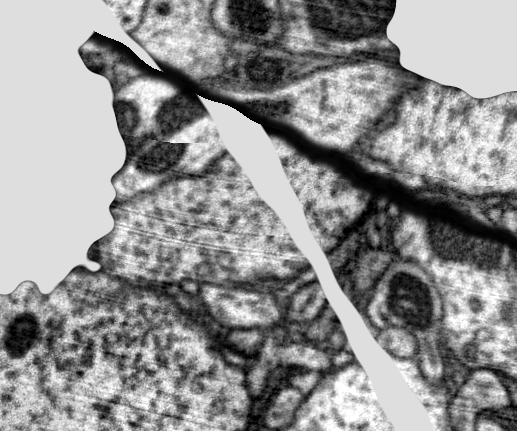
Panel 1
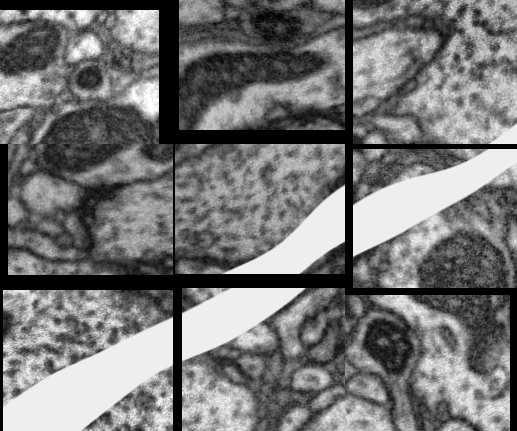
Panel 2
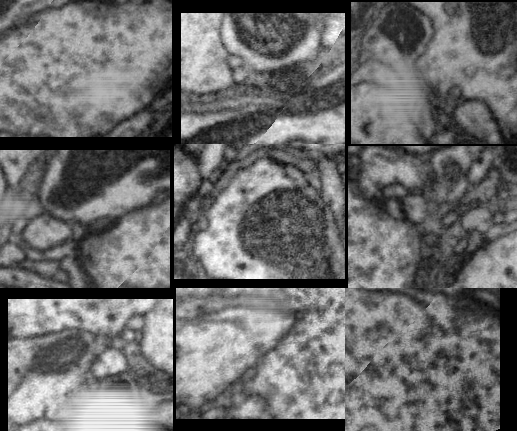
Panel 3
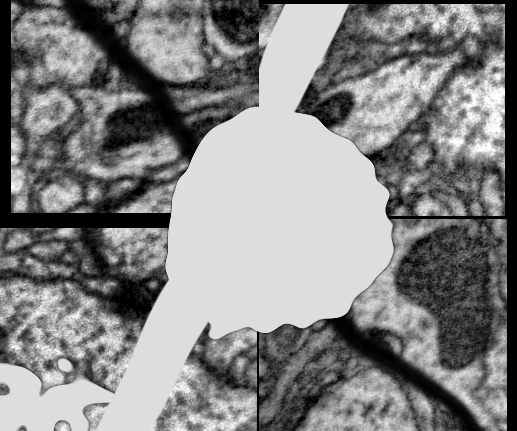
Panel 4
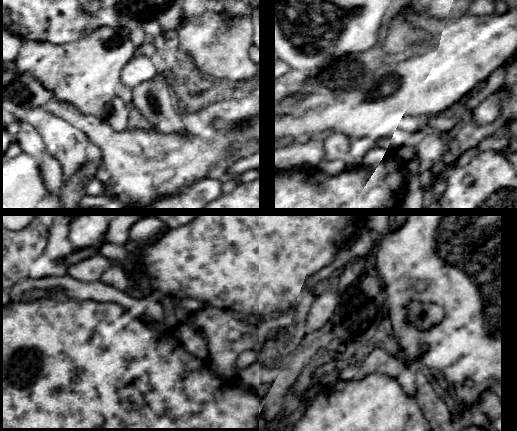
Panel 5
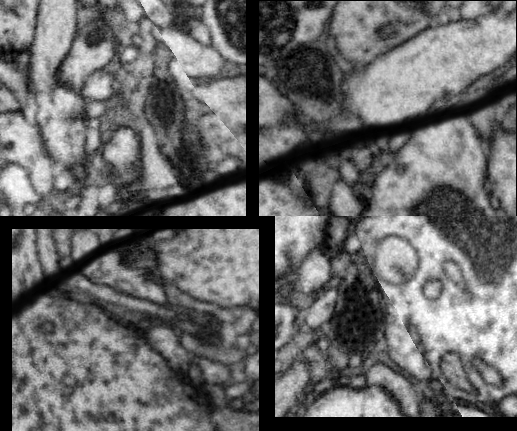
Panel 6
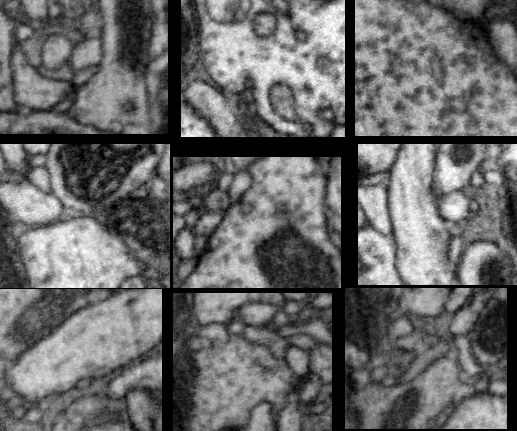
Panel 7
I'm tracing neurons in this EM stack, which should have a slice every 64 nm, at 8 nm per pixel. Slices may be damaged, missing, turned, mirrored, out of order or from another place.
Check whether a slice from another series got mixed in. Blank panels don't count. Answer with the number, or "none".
none

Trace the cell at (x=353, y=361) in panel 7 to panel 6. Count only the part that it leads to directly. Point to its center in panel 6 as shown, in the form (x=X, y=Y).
(x=215, y=374)

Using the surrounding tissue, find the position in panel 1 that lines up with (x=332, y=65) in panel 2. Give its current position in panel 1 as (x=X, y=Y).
(x=318, y=108)

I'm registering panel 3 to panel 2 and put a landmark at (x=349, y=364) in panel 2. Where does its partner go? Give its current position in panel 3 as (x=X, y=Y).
(x=361, y=48)

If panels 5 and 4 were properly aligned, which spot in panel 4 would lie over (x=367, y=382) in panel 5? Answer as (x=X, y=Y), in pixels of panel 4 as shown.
(x=364, y=380)

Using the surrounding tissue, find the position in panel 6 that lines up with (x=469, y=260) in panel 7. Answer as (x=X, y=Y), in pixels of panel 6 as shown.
(x=110, y=141)

